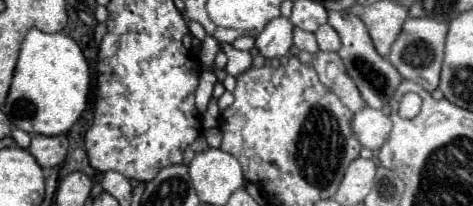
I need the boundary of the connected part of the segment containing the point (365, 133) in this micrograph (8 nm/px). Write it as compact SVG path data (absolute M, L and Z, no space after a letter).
M366 106L354 114L352 132L356 134L356 138L362 146L366 146L374 152L386 142L390 130L392 130L392 122L382 110L374 110L374 108Z

